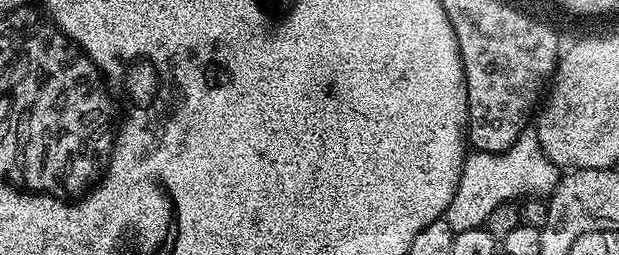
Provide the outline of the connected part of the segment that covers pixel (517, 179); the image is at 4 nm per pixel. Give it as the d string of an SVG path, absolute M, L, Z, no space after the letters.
M528 127L507 150L497 154L486 151L470 152L460 173L459 189L443 218L454 234L482 227L492 209L499 204L520 200L519 197L547 197L560 179L560 168L546 157L534 128Z

